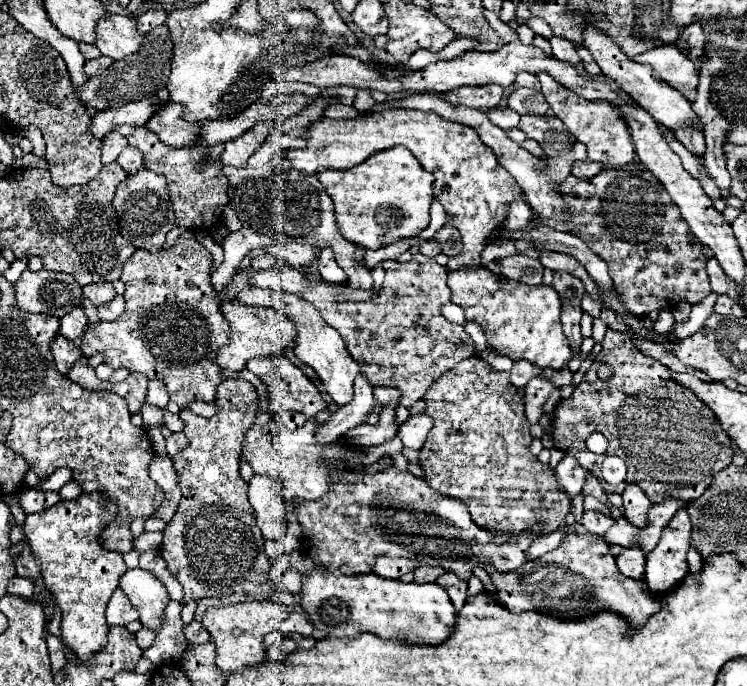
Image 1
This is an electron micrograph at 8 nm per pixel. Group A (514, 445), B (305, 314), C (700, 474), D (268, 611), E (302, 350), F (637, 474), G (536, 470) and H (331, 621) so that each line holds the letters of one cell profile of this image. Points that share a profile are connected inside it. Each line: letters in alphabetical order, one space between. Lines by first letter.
A G
B E
C F
D
H

